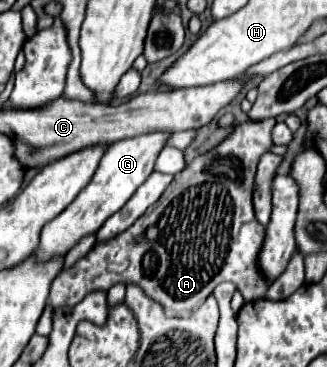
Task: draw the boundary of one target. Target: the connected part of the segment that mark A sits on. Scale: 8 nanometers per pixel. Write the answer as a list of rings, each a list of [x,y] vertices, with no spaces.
[[[276,119],[264,121],[244,121],[234,127],[234,131],[220,141],[214,149],[196,155],[192,163],[188,163],[180,173],[174,175],[174,183],[162,193],[162,199],[134,223],[110,239],[110,243],[96,243],[84,257],[80,257],[72,267],[64,269],[52,283],[50,305],[56,307],[74,307],[80,303],[90,291],[102,289],[108,291],[116,283],[136,283],[140,285],[154,301],[162,303],[166,313],[178,315],[194,311],[204,303],[204,299],[214,291],[214,287],[222,281],[230,281],[244,295],[245,302],[262,299],[270,283],[260,275],[256,267],[256,257],[264,241],[264,227],[254,219],[252,207],[252,189],[256,163],[262,153],[272,147],[272,127]]]

